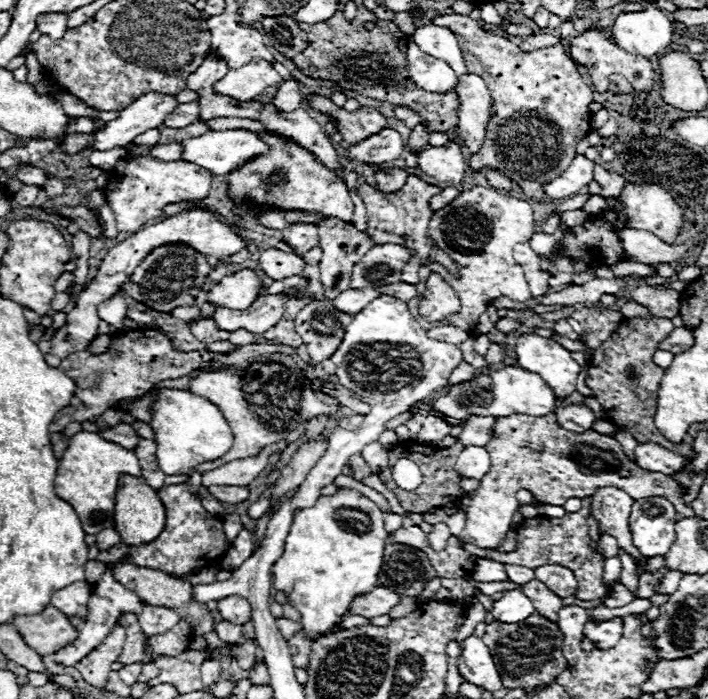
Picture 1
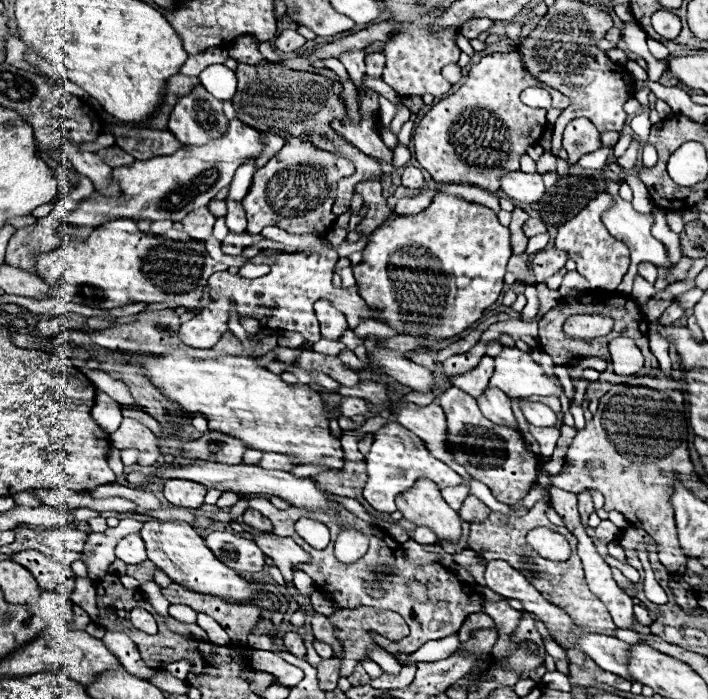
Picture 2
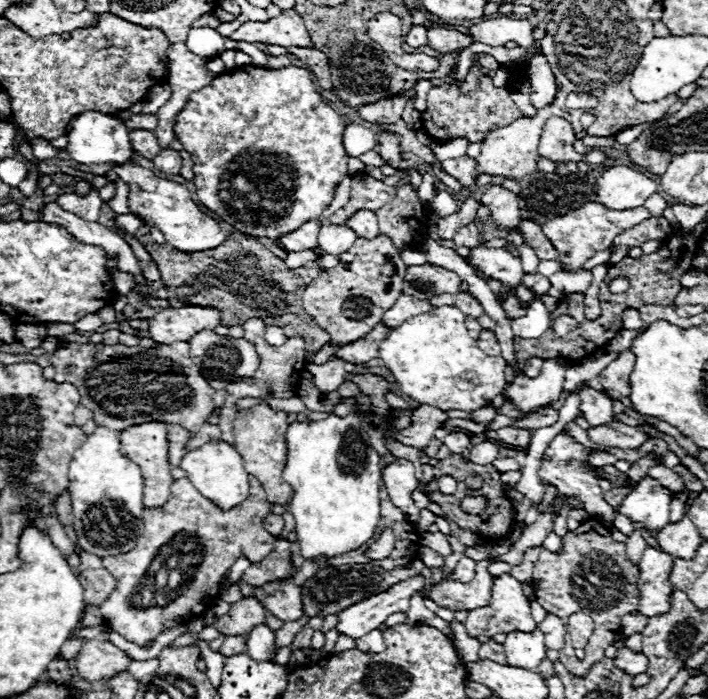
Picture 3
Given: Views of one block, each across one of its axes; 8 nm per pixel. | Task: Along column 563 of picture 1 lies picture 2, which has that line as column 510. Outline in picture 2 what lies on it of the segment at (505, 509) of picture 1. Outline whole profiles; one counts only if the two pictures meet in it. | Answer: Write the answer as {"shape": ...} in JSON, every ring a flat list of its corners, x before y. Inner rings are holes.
{"shape":[[456,386,440,394,438,402,446,414,448,452,452,452,456,462,462,464,472,478,484,482,498,502,516,504,522,500,536,482,538,456,526,448,520,432,512,432,512,428,504,428,486,420,476,400]]}

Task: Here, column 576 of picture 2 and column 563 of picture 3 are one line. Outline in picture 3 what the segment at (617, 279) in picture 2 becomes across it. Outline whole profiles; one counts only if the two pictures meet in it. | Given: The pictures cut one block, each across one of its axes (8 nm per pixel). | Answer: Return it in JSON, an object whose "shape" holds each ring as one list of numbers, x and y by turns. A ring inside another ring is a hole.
{"shape":[[586,202,580,208,568,210,566,214,554,216,548,222,544,222,542,224,542,232,546,234,546,238,556,248,556,252,558,252,556,260,560,264,564,264,562,270,564,272,578,272,578,270,582,270,582,266,584,266,584,262,588,258,592,258,596,252,606,250,618,234,622,234,624,230,628,230,628,228,632,228,632,226,636,226,642,220,648,220,648,218,650,218,650,212,644,206,622,210,622,212,614,212,614,210,602,208,602,204]]}

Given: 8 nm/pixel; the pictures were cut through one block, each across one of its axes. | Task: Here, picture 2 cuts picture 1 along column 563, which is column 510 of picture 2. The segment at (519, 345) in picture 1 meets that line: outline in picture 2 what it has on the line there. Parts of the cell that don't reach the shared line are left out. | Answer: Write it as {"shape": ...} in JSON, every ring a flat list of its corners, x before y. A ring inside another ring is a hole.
{"shape":[[502,346,500,356,494,358,496,368,490,378,490,386,500,388,510,398,530,398,530,396,562,396,562,386,544,376,542,368,532,360,528,352,518,348]]}

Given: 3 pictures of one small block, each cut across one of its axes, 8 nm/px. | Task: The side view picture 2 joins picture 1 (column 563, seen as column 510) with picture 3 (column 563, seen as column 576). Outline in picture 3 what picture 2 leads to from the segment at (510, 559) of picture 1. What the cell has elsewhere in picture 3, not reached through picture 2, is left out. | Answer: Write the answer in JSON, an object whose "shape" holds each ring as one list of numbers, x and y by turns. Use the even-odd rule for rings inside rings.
{"shape":[[596,520,582,522,574,532,568,532,564,538,564,554,552,554,544,548,540,558,534,564,532,584,540,606,558,616,564,624,570,614,584,612,594,620,594,634,586,646,586,658,576,662,574,654,560,654,560,662,576,676,586,676,592,664,604,658,604,650,620,638,620,622,626,614,638,610,640,592,638,592,638,564,626,556,626,544,614,542,608,528]]}

